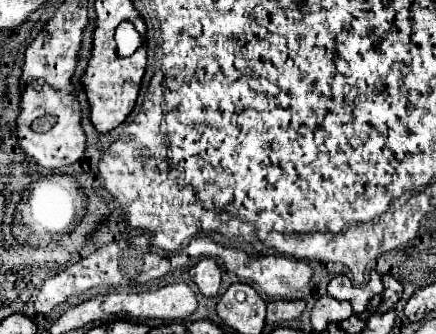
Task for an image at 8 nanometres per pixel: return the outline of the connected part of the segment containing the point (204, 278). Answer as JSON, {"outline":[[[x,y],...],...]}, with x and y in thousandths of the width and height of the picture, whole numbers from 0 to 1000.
{"outline":[[[461,775],[447,799],[433,805],[438,841],[475,889],[493,889],[507,859],[507,811],[489,775]]]}

